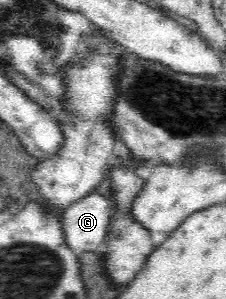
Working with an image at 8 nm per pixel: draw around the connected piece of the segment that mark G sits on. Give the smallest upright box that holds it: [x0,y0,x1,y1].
[59,192,114,255]

